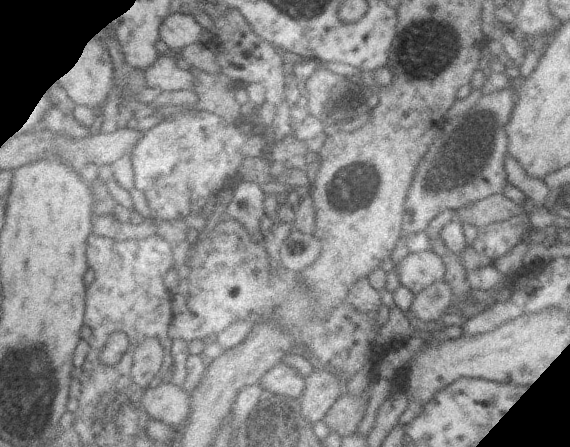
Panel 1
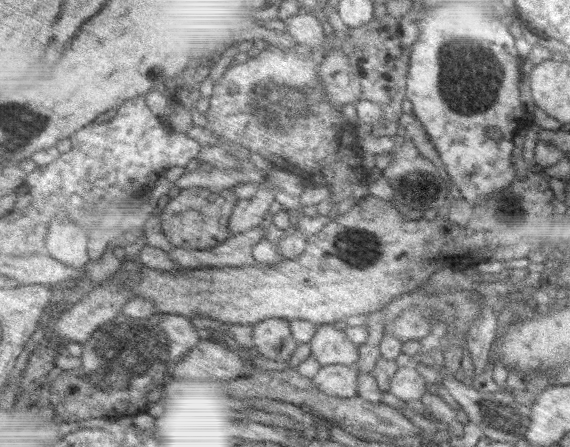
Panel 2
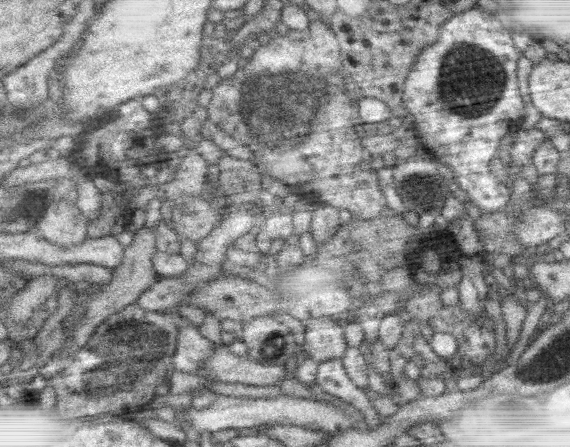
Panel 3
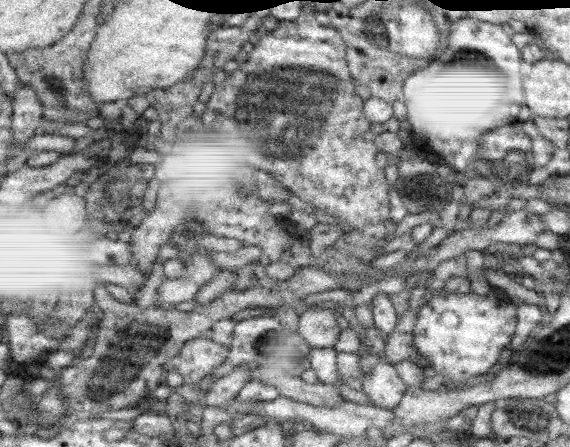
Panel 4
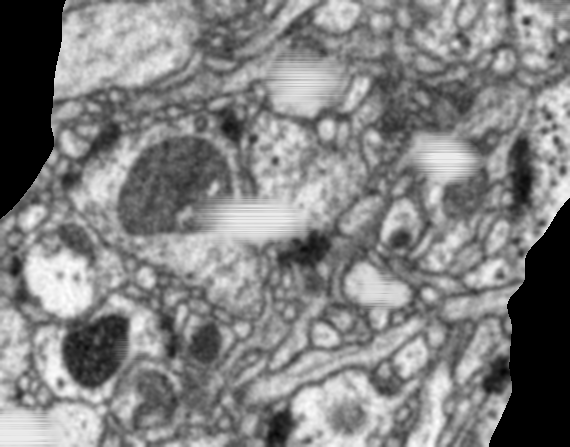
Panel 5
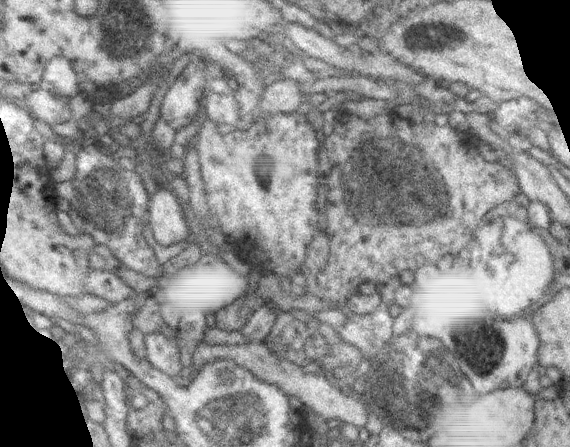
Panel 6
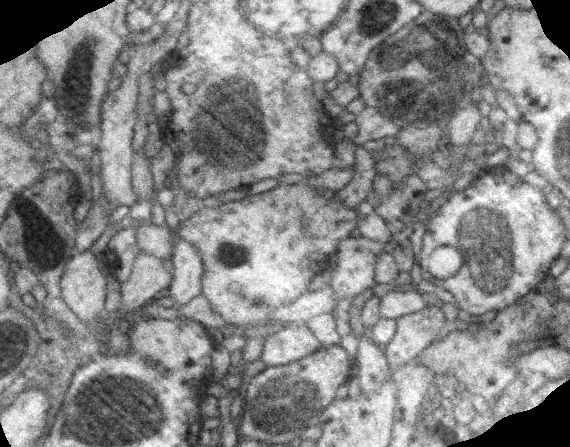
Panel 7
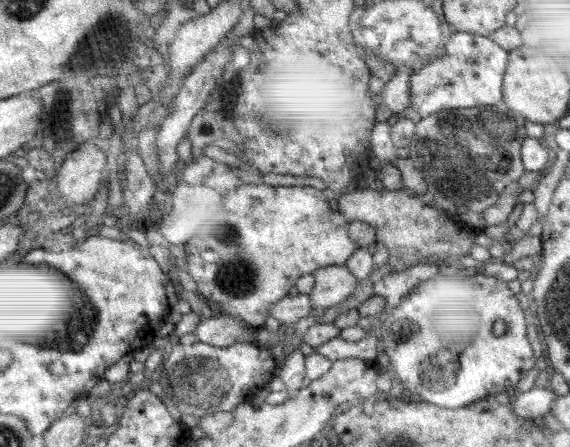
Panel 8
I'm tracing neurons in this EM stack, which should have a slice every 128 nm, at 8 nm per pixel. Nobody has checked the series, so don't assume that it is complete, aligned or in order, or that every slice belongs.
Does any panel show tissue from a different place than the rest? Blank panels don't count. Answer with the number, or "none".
none

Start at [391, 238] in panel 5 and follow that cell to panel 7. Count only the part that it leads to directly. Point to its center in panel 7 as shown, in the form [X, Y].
[287, 345]

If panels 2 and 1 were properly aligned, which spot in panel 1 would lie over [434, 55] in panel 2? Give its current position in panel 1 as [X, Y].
[261, 0]

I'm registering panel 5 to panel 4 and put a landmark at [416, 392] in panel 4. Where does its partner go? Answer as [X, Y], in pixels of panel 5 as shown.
[402, 401]

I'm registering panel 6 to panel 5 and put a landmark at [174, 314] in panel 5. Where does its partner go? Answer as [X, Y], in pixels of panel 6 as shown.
[398, 311]

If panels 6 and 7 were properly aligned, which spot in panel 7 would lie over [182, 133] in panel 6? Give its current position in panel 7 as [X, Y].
[209, 339]

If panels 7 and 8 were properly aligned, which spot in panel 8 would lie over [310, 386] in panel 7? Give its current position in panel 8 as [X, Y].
[230, 378]

